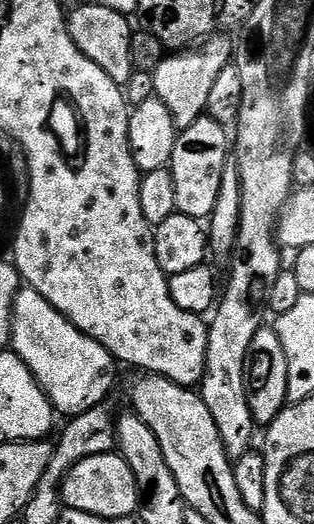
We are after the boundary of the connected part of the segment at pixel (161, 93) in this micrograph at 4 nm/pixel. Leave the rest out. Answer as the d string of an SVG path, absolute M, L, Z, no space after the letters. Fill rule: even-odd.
M214 35L202 40L196 47L166 55L153 70L153 92L156 100L161 101L163 107L167 107L178 131L191 127L195 119L203 116L207 110L207 98L211 96L211 86L219 71L231 64L231 41L229 45L225 37L228 36Z

